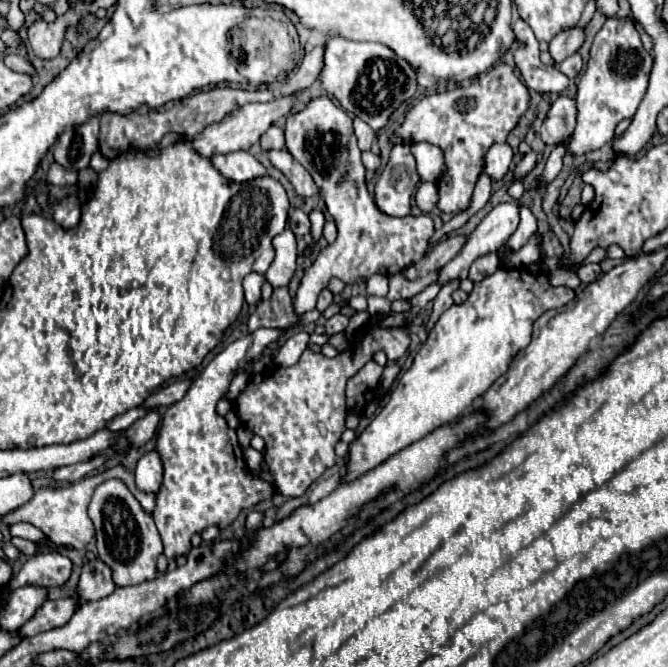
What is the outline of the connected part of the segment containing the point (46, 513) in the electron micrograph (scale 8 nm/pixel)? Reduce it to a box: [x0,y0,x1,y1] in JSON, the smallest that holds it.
[2,464,156,550]

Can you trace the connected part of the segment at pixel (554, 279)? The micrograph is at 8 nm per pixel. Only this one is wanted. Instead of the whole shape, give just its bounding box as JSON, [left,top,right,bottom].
[550,268,582,288]

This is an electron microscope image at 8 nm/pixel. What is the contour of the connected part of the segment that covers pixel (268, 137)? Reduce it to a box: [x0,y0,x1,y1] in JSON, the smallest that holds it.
[260,126,284,150]

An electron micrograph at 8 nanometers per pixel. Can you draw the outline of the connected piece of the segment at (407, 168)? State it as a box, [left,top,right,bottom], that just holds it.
[376,144,420,216]

